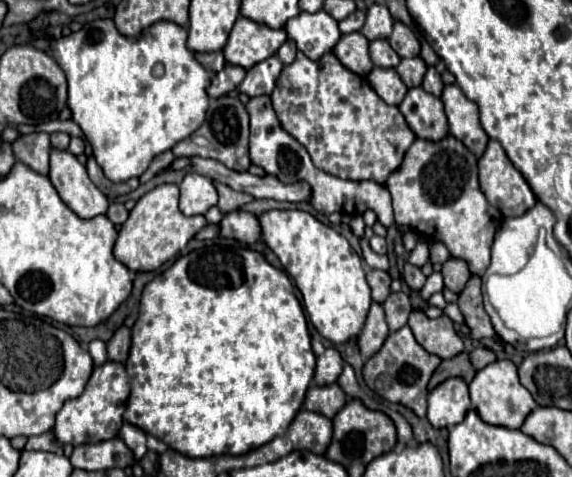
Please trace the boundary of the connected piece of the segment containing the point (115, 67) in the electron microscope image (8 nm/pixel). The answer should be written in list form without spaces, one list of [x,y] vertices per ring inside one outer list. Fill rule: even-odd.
[[[106,18],[94,20],[80,32],[52,42],[54,58],[68,78],[68,108],[72,110],[72,120],[82,128],[84,140],[90,144],[92,154],[108,180],[126,182],[134,176],[142,176],[154,156],[170,150],[176,142],[188,138],[202,126],[208,110],[206,88],[210,76],[188,50],[186,34],[186,28],[164,20],[148,26],[140,38],[126,38],[116,32],[112,20]],[[156,62],[162,62],[166,68],[162,78],[152,76]]]

